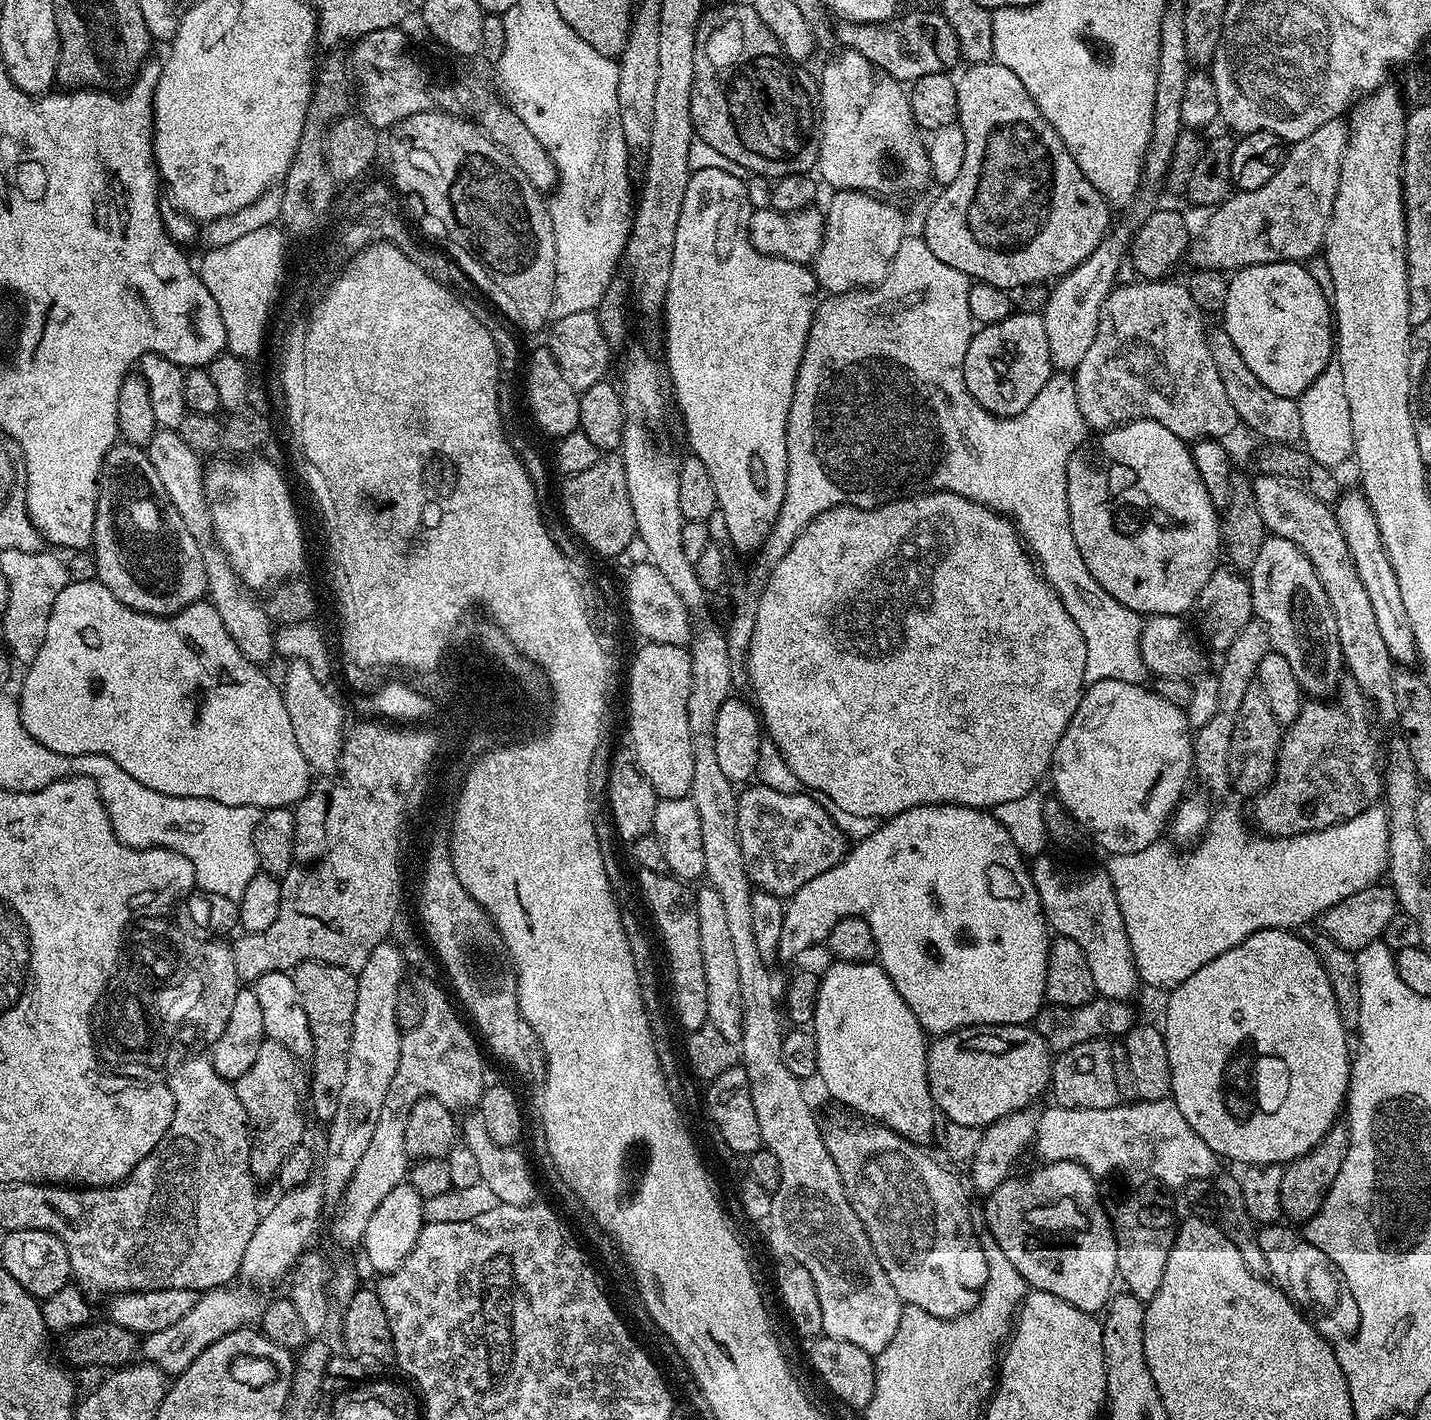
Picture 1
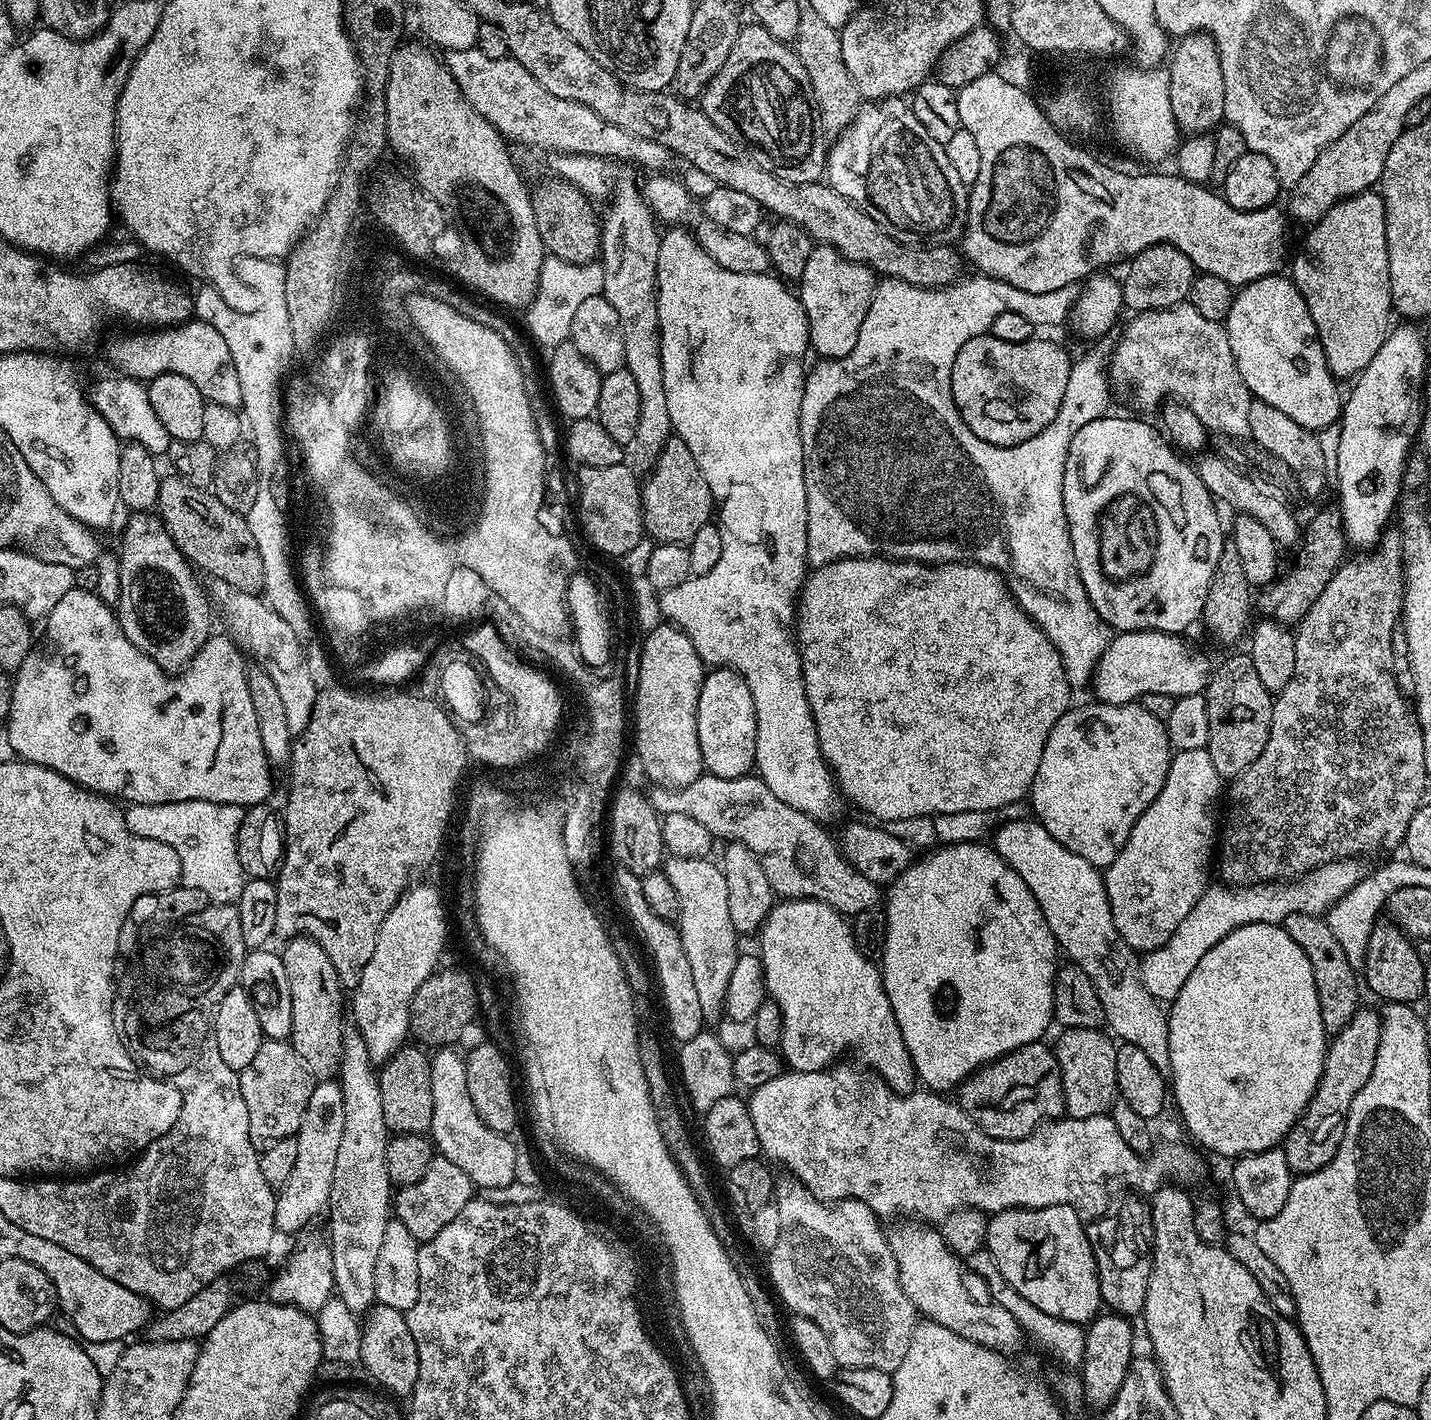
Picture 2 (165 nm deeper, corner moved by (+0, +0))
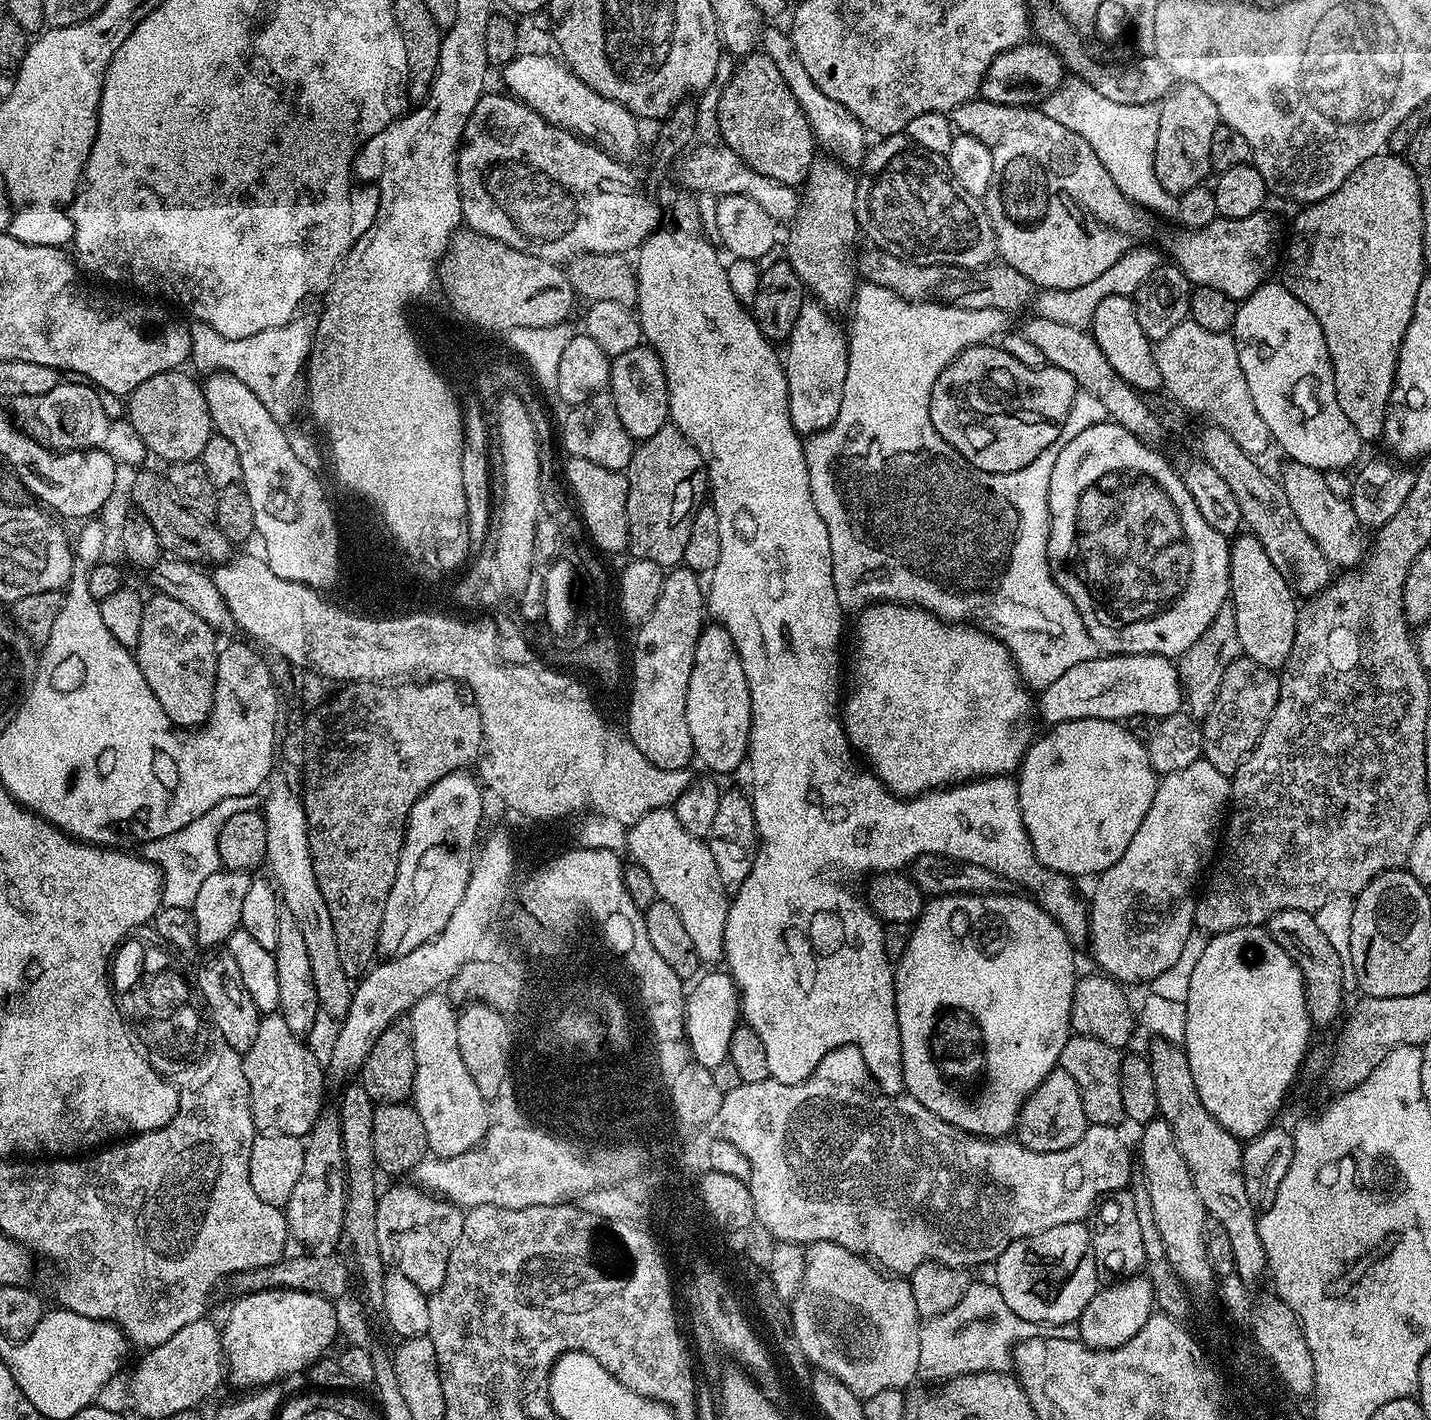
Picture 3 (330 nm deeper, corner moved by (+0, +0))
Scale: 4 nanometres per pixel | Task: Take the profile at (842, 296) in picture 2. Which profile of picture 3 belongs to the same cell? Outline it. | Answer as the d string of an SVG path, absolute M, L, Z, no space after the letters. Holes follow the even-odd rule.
M815 298L805 299L798 322L788 336L788 356L783 357L784 373L788 378L788 405L792 424L801 437L829 428L838 418L842 406L842 390L846 386L848 369L848 338L836 320L831 320L829 309Z

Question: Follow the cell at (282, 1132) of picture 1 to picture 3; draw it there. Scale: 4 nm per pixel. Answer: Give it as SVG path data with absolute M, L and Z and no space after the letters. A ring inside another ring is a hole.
M264 1014L258 1022L254 1043L242 1054L252 1121L257 1133L307 1137L325 1107L325 1065L321 1057L319 1060L300 1040L303 1039L286 1026L284 1016Z

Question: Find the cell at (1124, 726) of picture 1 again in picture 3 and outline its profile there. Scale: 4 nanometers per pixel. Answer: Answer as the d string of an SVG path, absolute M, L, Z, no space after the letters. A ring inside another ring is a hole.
M1078 718L1053 724L1047 730L1041 740L1033 739L1018 769L1022 822L1042 866L1073 878L1095 877L1126 854L1126 846L1130 846L1150 802L1154 802L1158 773L1150 766L1147 743L1119 720Z

